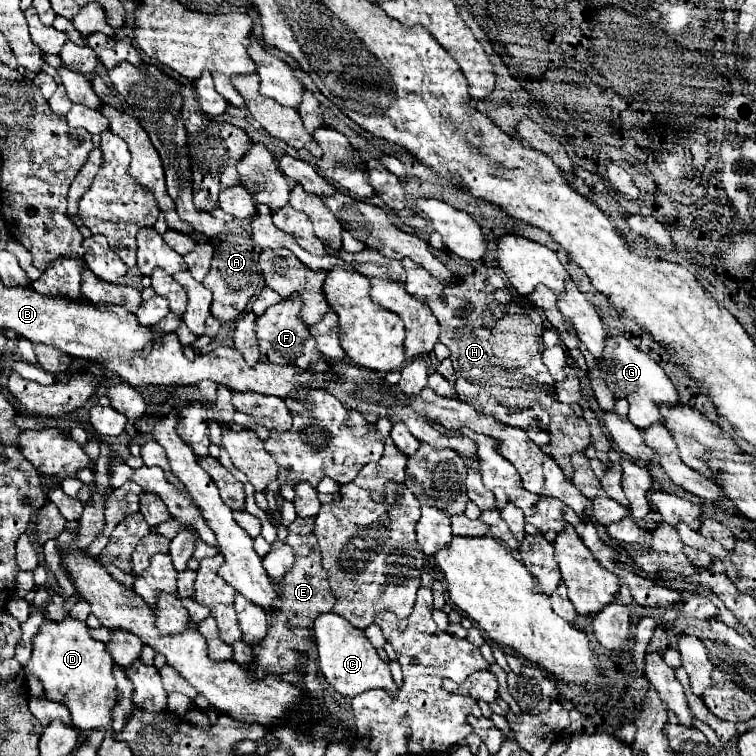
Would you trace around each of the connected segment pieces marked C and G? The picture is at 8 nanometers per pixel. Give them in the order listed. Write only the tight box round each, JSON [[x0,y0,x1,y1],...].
[[315,614,397,698],[597,334,677,430]]

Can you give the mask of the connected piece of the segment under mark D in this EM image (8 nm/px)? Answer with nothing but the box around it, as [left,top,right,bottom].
[25,616,117,730]

